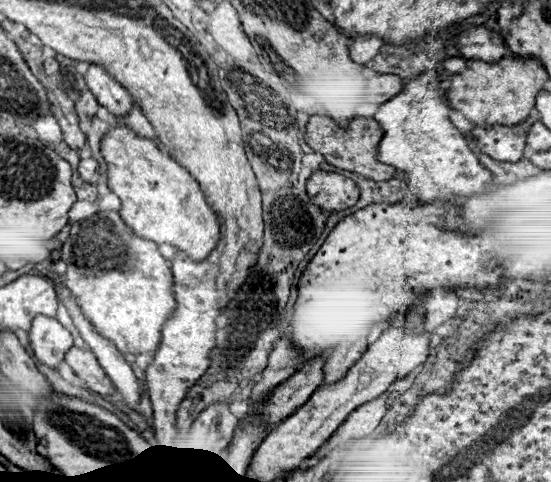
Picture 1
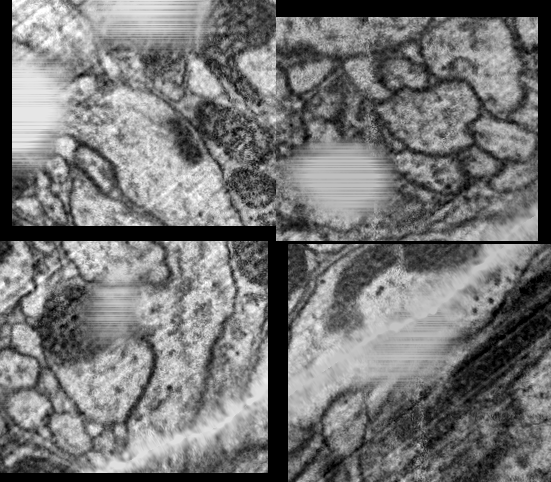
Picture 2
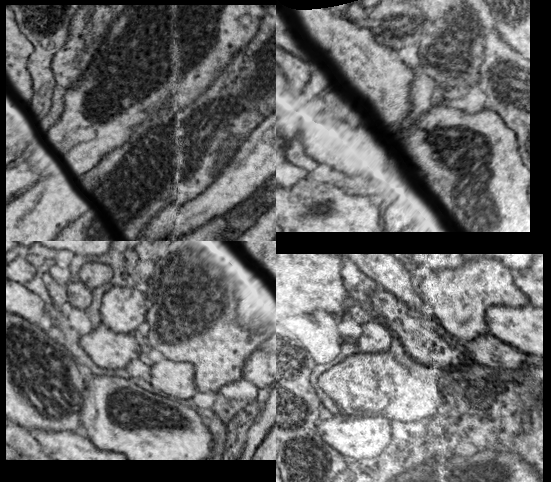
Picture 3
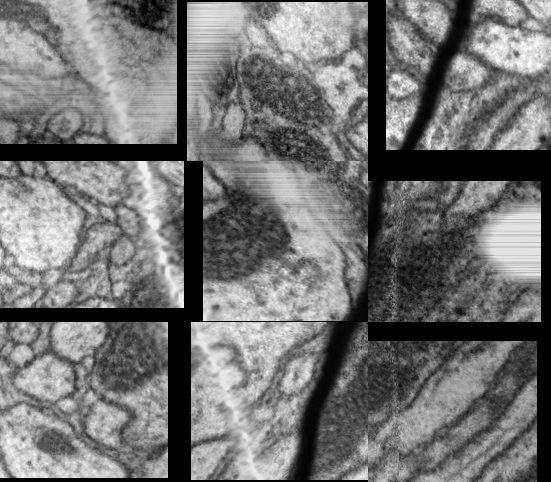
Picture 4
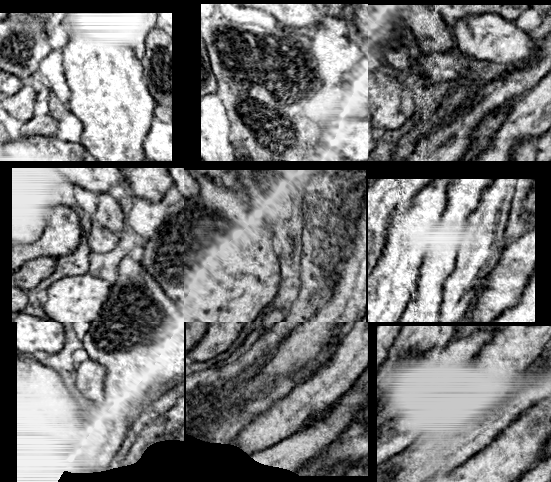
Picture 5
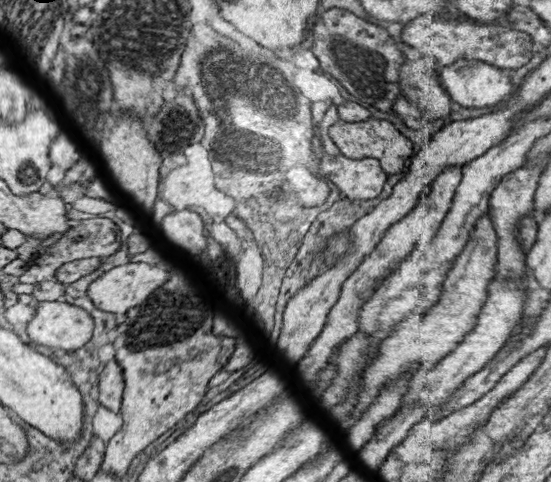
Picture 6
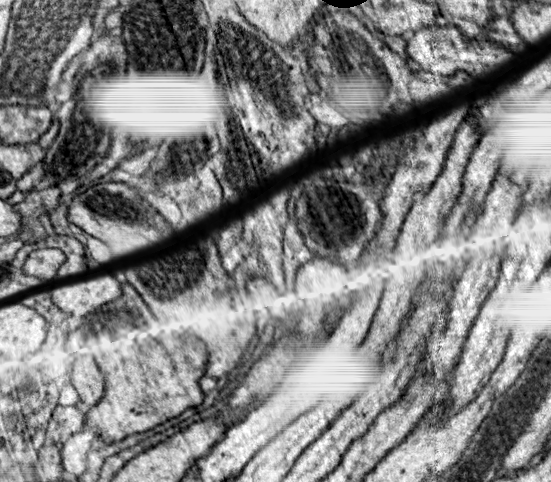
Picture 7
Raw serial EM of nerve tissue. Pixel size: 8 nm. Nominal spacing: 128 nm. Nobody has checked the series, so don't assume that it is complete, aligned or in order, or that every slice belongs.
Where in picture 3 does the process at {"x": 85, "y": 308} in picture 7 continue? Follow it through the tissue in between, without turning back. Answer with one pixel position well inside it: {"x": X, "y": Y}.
{"x": 124, "y": 309}

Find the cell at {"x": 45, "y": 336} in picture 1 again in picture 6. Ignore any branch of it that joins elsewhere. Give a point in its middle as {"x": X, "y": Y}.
{"x": 58, "y": 323}

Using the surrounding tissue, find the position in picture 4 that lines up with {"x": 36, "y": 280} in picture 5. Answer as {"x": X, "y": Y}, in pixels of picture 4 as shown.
{"x": 61, "y": 300}

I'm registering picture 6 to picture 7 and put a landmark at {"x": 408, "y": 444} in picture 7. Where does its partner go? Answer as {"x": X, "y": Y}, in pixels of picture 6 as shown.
{"x": 405, "y": 452}

